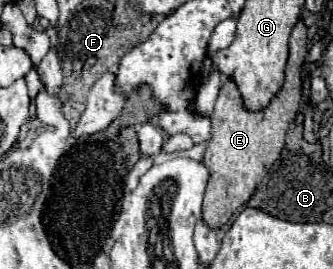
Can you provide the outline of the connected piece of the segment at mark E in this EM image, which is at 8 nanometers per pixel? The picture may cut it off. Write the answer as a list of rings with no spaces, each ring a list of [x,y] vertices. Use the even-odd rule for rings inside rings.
[[[299,20],[289,36],[289,60],[285,68],[283,88],[263,110],[247,110],[243,106],[243,98],[237,84],[231,78],[223,82],[219,98],[215,102],[215,114],[211,114],[213,136],[207,144],[203,158],[203,164],[207,164],[207,170],[211,174],[203,200],[203,218],[207,220],[207,224],[211,224],[211,228],[223,226],[233,216],[233,212],[237,212],[237,208],[247,204],[247,200],[253,196],[259,182],[263,180],[265,172],[279,158],[281,148],[285,144],[285,134],[293,124],[301,102],[301,66],[307,54],[305,44],[307,26],[303,20]]]

